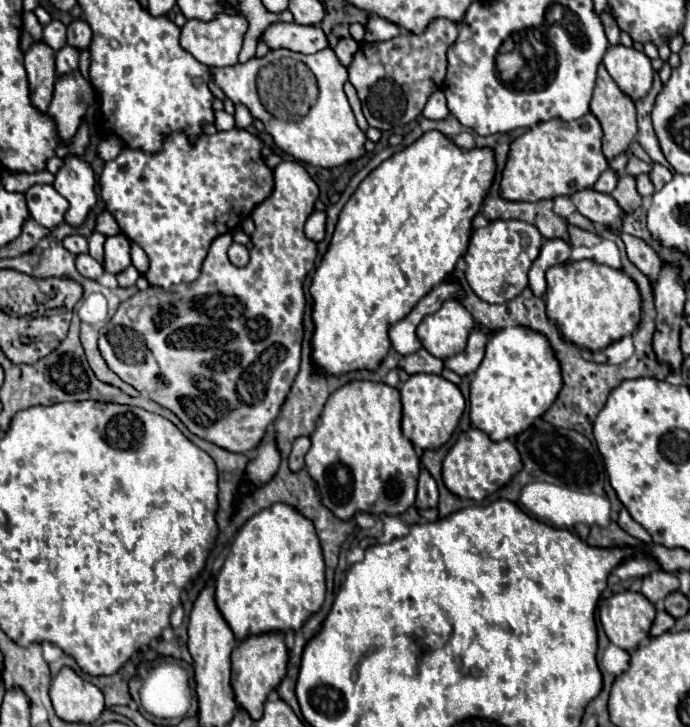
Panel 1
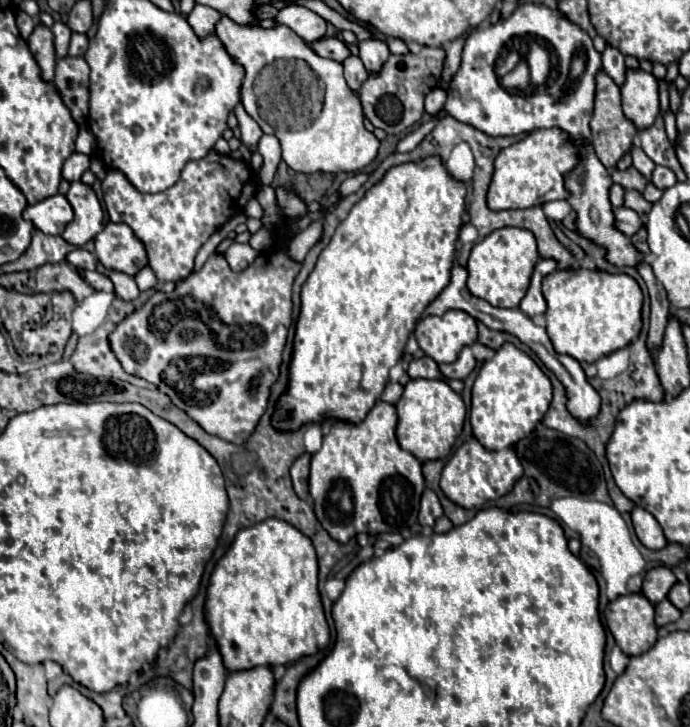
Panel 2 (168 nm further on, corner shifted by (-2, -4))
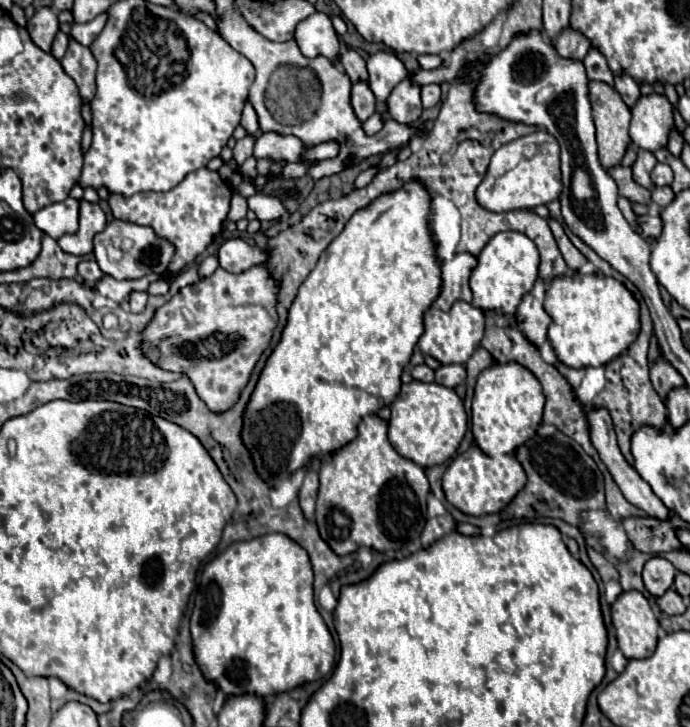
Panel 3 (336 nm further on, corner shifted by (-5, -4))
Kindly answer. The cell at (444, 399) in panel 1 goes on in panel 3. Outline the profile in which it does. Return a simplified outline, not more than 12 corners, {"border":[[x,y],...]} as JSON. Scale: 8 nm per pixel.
{"border":[[413,380],[391,404],[389,442],[429,468],[467,430],[455,390]]}

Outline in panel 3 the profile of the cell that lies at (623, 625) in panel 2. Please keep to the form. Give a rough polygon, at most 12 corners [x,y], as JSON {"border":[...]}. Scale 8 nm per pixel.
{"border":[[623,592],[611,618],[625,658],[655,652],[659,620],[641,592]]}

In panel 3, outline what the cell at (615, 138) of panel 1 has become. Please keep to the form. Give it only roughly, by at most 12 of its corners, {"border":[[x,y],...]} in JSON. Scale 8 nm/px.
{"border":[[589,82],[599,162],[617,166],[631,142],[631,112],[605,82]]}

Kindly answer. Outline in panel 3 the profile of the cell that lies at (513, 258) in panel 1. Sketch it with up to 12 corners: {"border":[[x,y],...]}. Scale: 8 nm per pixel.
{"border":[[501,232],[471,274],[473,306],[513,314],[539,274],[537,246]]}

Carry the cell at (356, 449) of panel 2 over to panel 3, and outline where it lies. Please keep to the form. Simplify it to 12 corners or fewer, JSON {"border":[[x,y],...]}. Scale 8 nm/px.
{"border":[[379,416],[319,468],[337,556],[417,542],[429,480]]}

